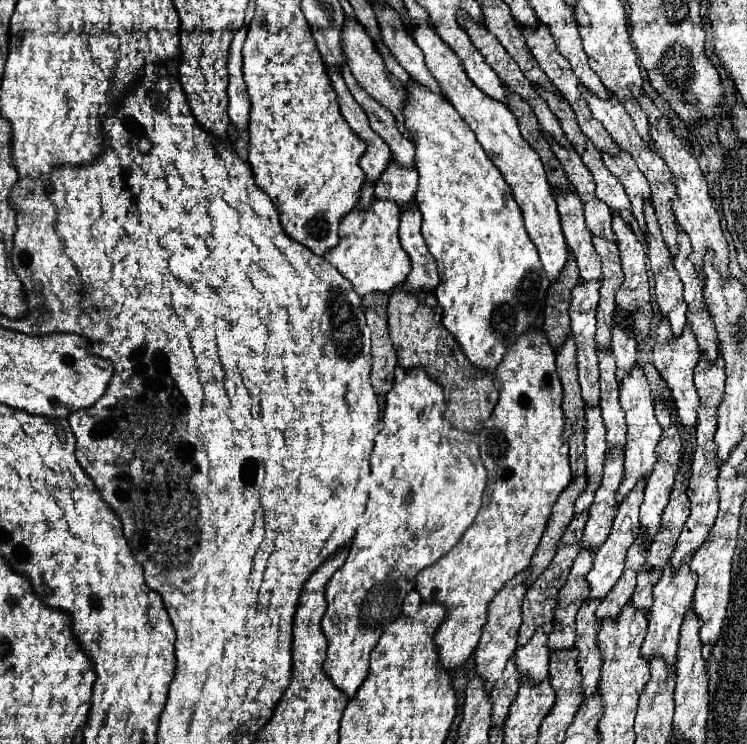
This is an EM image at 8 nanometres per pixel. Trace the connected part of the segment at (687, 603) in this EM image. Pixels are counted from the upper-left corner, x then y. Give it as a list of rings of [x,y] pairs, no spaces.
[[[682,561],[680,569],[672,569],[672,565],[668,563],[664,567],[664,575],[662,579],[656,583],[654,587],[654,605],[650,609],[650,617],[648,617],[648,633],[644,637],[642,643],[642,657],[650,659],[652,655],[660,655],[666,659],[668,665],[674,665],[676,661],[676,651],[678,651],[678,639],[680,639],[680,625],[684,619],[684,613],[692,607],[692,597],[694,597],[694,573],[690,571],[690,567],[686,565],[686,561]]]

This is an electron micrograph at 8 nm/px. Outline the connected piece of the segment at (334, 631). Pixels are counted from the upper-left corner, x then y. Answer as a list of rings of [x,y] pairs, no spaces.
[[[422,367],[404,371],[404,375],[396,377],[394,387],[386,393],[382,429],[370,453],[366,515],[352,539],[346,563],[326,585],[328,611],[322,619],[322,629],[328,639],[328,657],[324,671],[348,697],[354,697],[366,679],[370,653],[386,625],[398,617],[404,597],[414,589],[416,575],[424,567],[444,557],[472,525],[482,505],[482,491],[488,481],[476,435],[460,431],[452,427],[448,419],[444,419],[442,413],[446,411],[446,401],[442,385],[426,375],[428,373]]]

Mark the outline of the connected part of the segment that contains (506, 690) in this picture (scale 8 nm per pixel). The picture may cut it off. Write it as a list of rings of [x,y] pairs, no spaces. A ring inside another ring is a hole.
[[[512,657],[504,669],[502,679],[498,679],[492,689],[492,701],[494,701],[492,721],[494,721],[494,725],[502,725],[502,721],[506,719],[508,709],[510,709],[512,701],[516,699],[518,687],[520,687],[520,675],[516,671],[516,659]]]

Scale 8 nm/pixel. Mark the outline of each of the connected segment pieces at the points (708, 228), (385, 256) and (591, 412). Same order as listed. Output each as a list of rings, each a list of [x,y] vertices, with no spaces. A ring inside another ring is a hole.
[[[640,89],[640,91],[634,91],[636,93],[636,99],[642,107],[642,111],[648,115],[648,123],[650,123],[650,137],[656,145],[656,149],[662,153],[664,161],[668,163],[670,171],[672,171],[672,183],[676,185],[676,191],[678,191],[678,197],[672,201],[672,209],[674,209],[674,215],[678,219],[678,223],[684,227],[684,231],[688,233],[690,237],[690,243],[692,243],[692,253],[690,253],[690,261],[694,263],[696,269],[702,269],[702,259],[704,259],[704,253],[708,249],[714,251],[714,267],[726,277],[726,271],[728,271],[728,243],[724,239],[724,233],[722,233],[722,227],[720,227],[720,219],[718,219],[718,213],[714,209],[714,203],[708,195],[708,183],[700,171],[700,165],[698,161],[684,149],[682,141],[672,133],[670,129],[670,123],[668,119],[658,111],[658,107],[654,105],[654,101]]]
[[[372,199],[370,209],[352,209],[342,217],[338,237],[340,243],[326,251],[324,259],[330,261],[348,281],[352,281],[354,291],[362,297],[372,291],[390,291],[394,285],[402,283],[410,273],[410,257],[398,241],[400,207],[390,199]]]
[[[586,407],[586,475],[588,475],[588,485],[582,491],[582,495],[576,501],[576,513],[588,511],[594,493],[598,485],[602,483],[602,465],[604,465],[604,455],[606,455],[606,429],[602,423],[602,415],[598,407]]]

